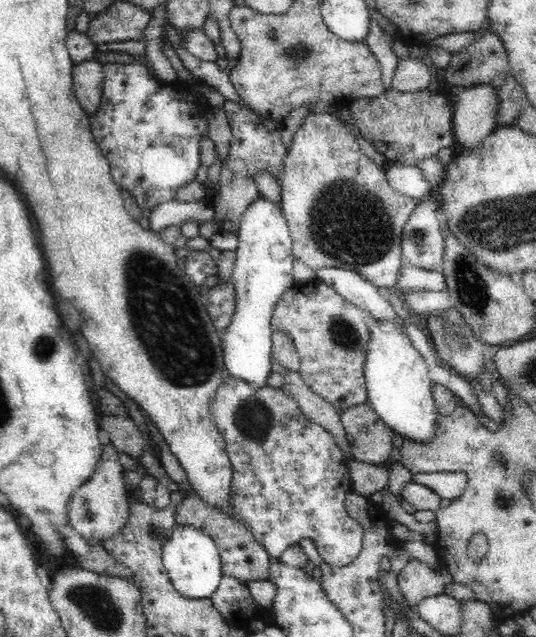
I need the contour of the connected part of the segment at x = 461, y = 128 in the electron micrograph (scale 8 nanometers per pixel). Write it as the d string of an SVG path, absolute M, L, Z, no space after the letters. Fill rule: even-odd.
M473 84L461 88L455 98L453 134L455 144L463 150L479 148L497 128L499 92L489 84Z

